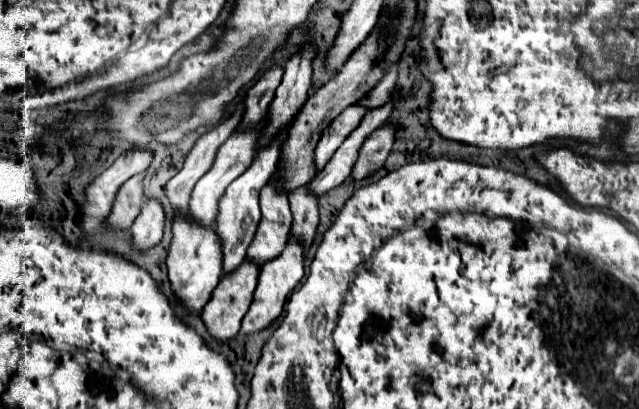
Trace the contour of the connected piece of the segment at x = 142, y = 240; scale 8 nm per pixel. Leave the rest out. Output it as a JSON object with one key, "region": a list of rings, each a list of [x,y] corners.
{"region":[[[146,200],[142,212],[138,214],[136,222],[132,224],[132,242],[138,250],[152,248],[160,242],[164,230],[166,212],[158,200]]]}

